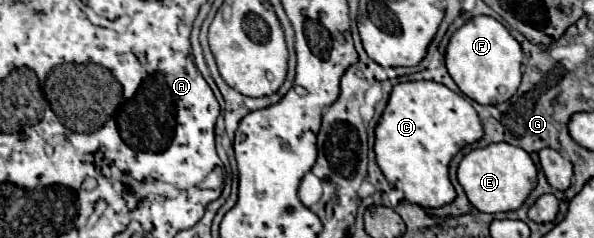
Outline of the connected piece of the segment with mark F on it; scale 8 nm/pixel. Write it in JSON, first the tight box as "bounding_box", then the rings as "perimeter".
{"bounding_box":[446,16,522,104],"perimeter":[[[474,16],[458,28],[446,48],[446,68],[462,94],[478,104],[502,104],[520,86],[522,48],[504,24],[490,16]]]}

